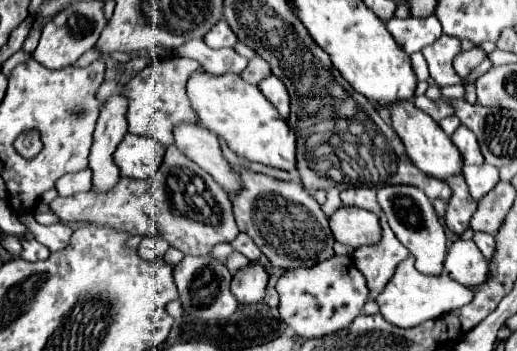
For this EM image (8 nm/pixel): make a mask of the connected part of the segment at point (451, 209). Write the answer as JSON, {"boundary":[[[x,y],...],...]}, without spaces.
{"boundary":[[[453,175],[447,179],[453,195],[447,203],[447,215],[445,215],[445,225],[449,227],[449,231],[453,231],[455,235],[463,235],[469,229],[469,221],[473,217],[473,213],[477,211],[477,203],[473,201],[473,197],[469,195],[467,183],[463,179],[463,175]]]}

